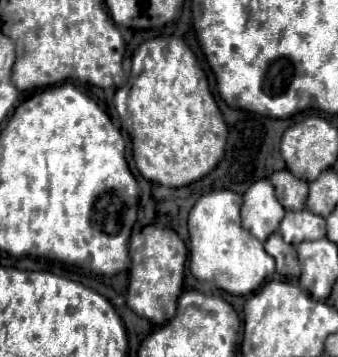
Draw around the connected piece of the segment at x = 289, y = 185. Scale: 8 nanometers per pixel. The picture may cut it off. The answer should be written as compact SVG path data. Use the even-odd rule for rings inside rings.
M279 170L271 174L271 184L277 192L277 200L285 210L303 210L307 200L307 182L297 180L289 170Z

